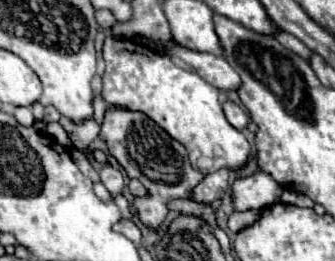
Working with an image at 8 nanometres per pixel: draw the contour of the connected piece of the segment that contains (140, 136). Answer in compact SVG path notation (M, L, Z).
M108 106L104 122L100 126L100 136L104 138L110 154L118 160L118 164L126 170L130 178L138 178L148 188L148 198L136 198L134 206L138 210L138 218L148 228L158 228L166 214L166 202L172 198L190 198L192 188L204 178L202 172L190 166L186 150L180 142L170 138L156 122L152 122L146 114L124 110L120 106Z

